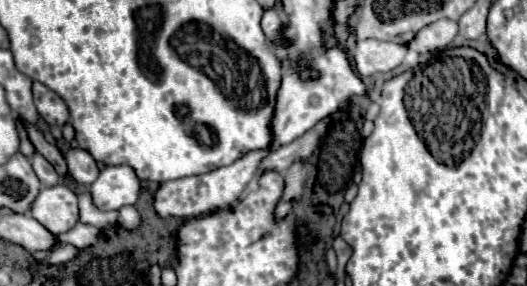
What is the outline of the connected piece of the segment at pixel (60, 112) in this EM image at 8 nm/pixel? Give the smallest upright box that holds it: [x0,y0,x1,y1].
[32,81,68,127]

